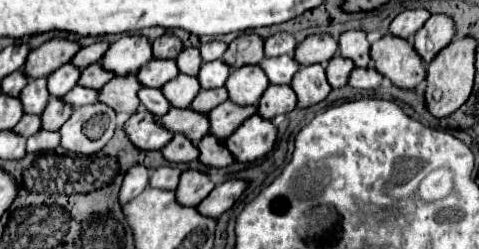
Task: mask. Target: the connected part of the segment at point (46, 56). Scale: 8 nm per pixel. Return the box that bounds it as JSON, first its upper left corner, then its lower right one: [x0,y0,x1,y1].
[23,38,79,78]

